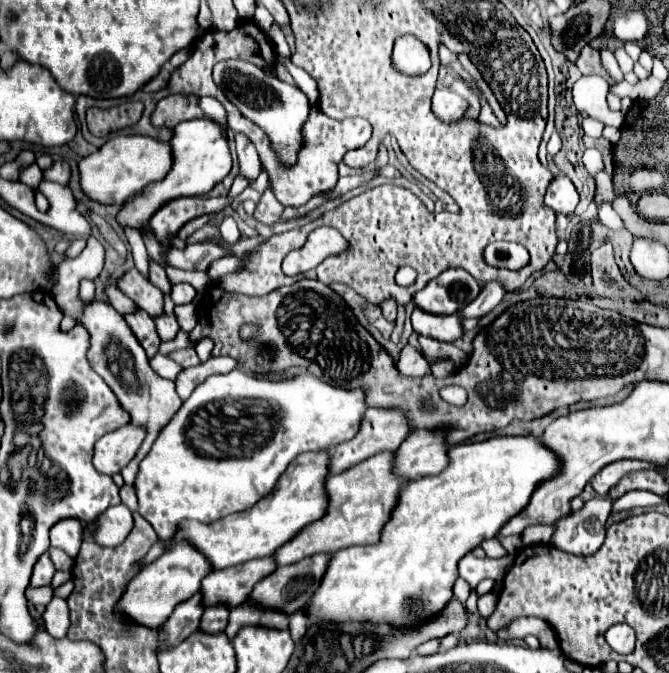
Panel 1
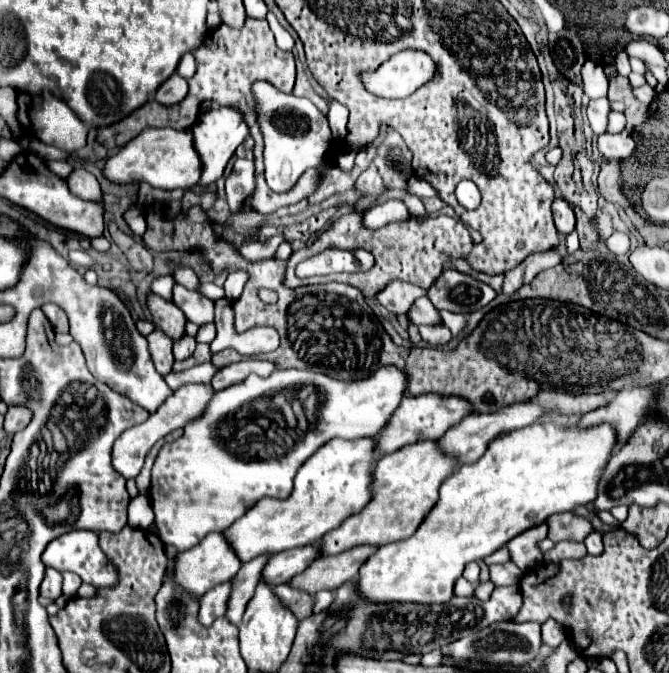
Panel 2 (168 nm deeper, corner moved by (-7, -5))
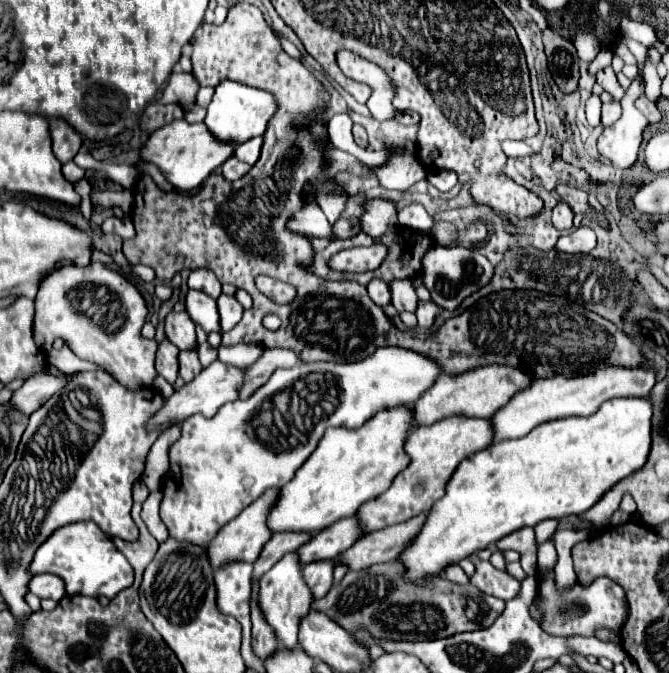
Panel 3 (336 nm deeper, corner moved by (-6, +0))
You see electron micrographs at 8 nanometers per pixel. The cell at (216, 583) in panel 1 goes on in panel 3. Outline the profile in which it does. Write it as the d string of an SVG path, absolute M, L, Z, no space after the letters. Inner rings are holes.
M345 518L335 522L333 526L321 530L319 534L309 538L309 544L303 544L297 548L297 556L301 564L319 562L319 560L331 560L345 552L357 538L361 536L357 518Z

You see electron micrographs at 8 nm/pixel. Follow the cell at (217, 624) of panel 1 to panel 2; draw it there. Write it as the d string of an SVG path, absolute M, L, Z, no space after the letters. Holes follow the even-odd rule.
M260 555L254 557L252 561L248 561L240 571L238 577L234 577L232 581L232 595L230 595L230 605L226 611L226 617L230 623L238 625L242 619L242 613L248 605L248 601L254 597L254 589L262 579L262 571L268 563L270 555Z

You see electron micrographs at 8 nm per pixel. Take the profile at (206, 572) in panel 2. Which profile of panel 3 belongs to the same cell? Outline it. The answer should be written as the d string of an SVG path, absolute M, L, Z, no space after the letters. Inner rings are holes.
M271 488L269 492L265 492L259 500L255 500L249 508L245 508L239 516L235 516L229 524L225 524L225 528L221 528L221 532L217 532L217 536L205 546L209 562L213 564L213 570L221 570L221 566L237 560L237 562L255 562L263 544L271 538L271 532L265 526L265 516L269 512L269 506L273 506L273 500L277 498L277 488Z

